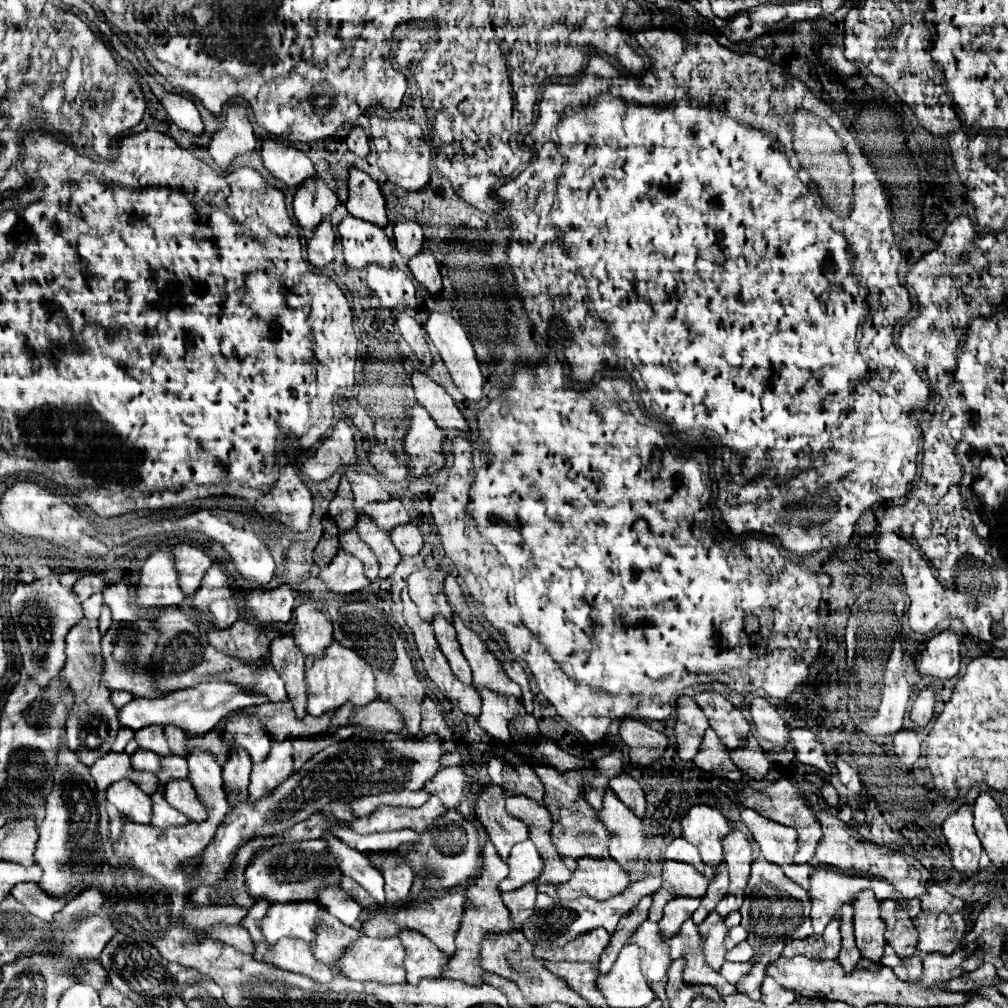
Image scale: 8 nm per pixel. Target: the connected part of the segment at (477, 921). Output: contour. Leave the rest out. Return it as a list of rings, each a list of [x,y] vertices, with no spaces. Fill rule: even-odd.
[[[491,840],[483,842],[481,848],[481,856],[483,856],[483,868],[481,874],[477,876],[477,880],[467,888],[467,898],[465,898],[465,914],[463,914],[463,922],[461,928],[457,930],[455,936],[455,956],[449,958],[447,968],[443,970],[443,976],[447,976],[447,980],[463,980],[465,984],[481,984],[481,974],[485,972],[479,964],[477,964],[477,956],[479,956],[479,948],[481,948],[481,938],[485,938],[485,934],[489,932],[509,932],[513,930],[511,924],[511,914],[505,908],[501,894],[497,890],[499,880],[505,878],[507,872],[507,864],[501,860],[501,856],[495,852],[495,846],[491,844]]]

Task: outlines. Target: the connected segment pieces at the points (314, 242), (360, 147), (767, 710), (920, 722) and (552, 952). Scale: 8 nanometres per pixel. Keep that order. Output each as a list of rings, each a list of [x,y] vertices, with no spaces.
[[[323,220],[319,228],[315,228],[313,236],[307,240],[307,256],[311,266],[323,268],[333,262],[333,246],[335,246],[335,234],[329,220]]]
[[[353,126],[345,142],[347,142],[349,150],[355,152],[357,156],[361,156],[361,158],[365,158],[369,154],[369,138],[367,138],[367,134],[361,126]]]
[[[753,698],[751,706],[751,716],[757,732],[775,744],[785,744],[787,742],[787,724],[783,718],[777,714],[777,710],[765,700],[765,698]]]
[[[929,688],[921,690],[911,710],[911,720],[917,724],[917,728],[925,728],[931,722],[933,706],[935,706],[935,692]]]
[[[599,928],[599,930],[589,932],[589,934],[577,936],[575,940],[571,940],[564,947],[536,946],[535,958],[543,960],[543,962],[563,962],[563,960],[567,960],[567,962],[597,964],[601,952],[609,944],[609,938],[611,936],[603,928]]]

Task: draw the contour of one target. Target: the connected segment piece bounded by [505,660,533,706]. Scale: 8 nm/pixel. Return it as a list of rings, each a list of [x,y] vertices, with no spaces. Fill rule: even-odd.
[[[507,660],[507,664],[505,664],[505,670],[509,672],[509,676],[515,680],[515,682],[519,682],[521,684],[521,688],[523,688],[523,704],[527,706],[527,704],[531,704],[531,700],[533,700],[533,696],[531,696],[531,690],[529,690],[529,680],[527,680],[527,674],[525,674],[525,670],[519,666],[519,664],[515,664],[515,662],[511,662],[511,660]]]

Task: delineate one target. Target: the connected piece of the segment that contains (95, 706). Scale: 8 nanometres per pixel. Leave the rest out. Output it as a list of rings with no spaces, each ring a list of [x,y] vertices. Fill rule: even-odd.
[[[93,594],[83,602],[85,616],[79,624],[75,624],[67,634],[67,662],[63,670],[63,680],[67,682],[69,690],[73,692],[75,700],[81,702],[81,706],[75,706],[69,710],[67,718],[67,744],[71,750],[77,750],[81,760],[91,766],[97,758],[111,752],[111,744],[121,728],[119,724],[119,710],[111,702],[111,690],[101,684],[103,674],[103,656],[101,656],[101,634],[99,634],[99,614],[103,606],[103,596]]]

